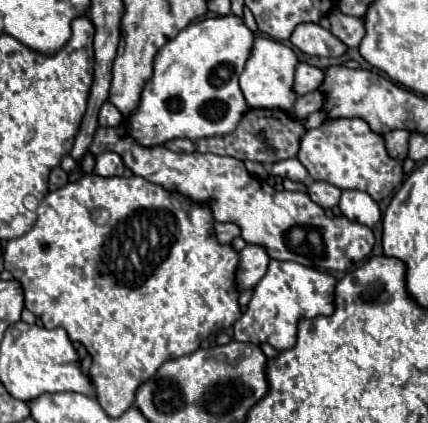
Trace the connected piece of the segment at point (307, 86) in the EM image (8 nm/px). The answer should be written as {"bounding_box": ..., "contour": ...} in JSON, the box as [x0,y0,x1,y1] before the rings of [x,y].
{"bounding_box":[293,63,323,97],"contour":[[[299,63],[297,71],[295,71],[295,83],[293,83],[293,91],[297,97],[307,95],[311,91],[315,91],[319,87],[319,83],[323,81],[323,71],[317,67],[311,67],[307,63]]]}

